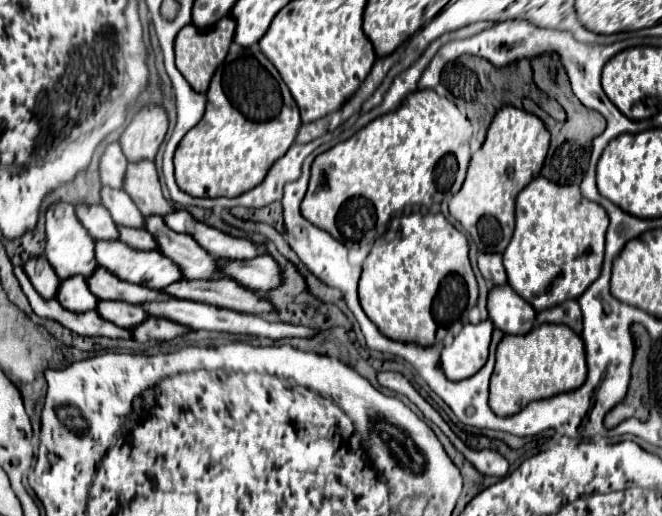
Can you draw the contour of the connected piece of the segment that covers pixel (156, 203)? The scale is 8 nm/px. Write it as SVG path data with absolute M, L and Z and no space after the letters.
M139 160L129 162L129 168L125 172L125 184L123 192L131 196L131 200L137 204L141 214L157 214L165 216L173 212L173 206L163 198L159 176L155 170L155 164L151 160Z

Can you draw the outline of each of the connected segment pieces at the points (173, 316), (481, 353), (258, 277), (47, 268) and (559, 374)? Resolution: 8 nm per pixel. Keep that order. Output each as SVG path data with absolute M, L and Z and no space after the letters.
M169 298L161 304L141 304L141 308L145 310L147 316L151 318L169 318L181 326L189 326L193 330L205 328L205 330L215 330L215 332L229 332L229 334L253 334L253 336L267 336L273 340L279 338L307 338L313 336L315 332L309 330L307 326L295 326L295 324L285 324L285 322L269 322L263 320L261 316L255 314L245 314L245 312L233 312L227 308L217 308L205 302L193 302L193 300L179 300L179 298Z
M489 320L479 324L465 324L453 342L443 348L441 366L449 380L465 380L487 362L491 332L493 324Z
M257 256L253 260L223 260L221 268L225 268L225 272L229 272L229 278L237 280L243 288L267 292L281 284L281 268L277 266L277 262L271 256Z
M33 256L23 264L25 274L29 276L31 284L37 288L37 292L43 298L55 298L57 288L59 288L59 276L53 272L51 264L47 262L45 256Z
M541 324L525 336L503 336L489 386L489 406L497 416L513 416L529 402L577 390L587 378L583 340L565 324Z

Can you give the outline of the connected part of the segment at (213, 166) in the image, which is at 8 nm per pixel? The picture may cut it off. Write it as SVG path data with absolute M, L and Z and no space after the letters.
M231 46L229 56L213 74L213 80L207 90L207 108L201 122L187 132L181 144L175 150L175 180L177 186L197 198L217 198L217 196L241 196L247 190L263 182L269 168L289 150L295 142L297 130L301 126L299 108L289 94L285 82L275 72L273 64L259 52L259 46L241 48Z

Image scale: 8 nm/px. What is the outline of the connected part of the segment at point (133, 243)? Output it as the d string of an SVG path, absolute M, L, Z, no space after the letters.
M119 228L119 240L137 250L157 250L157 242L143 228Z

